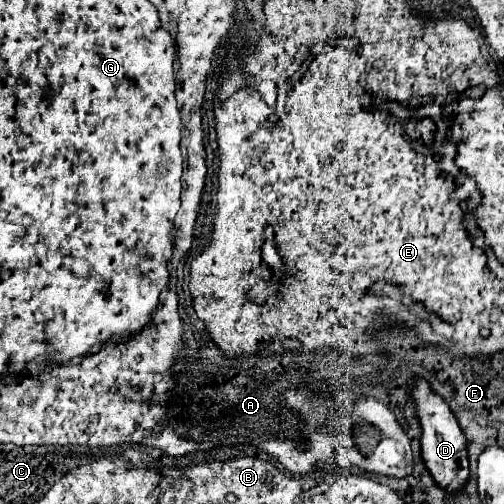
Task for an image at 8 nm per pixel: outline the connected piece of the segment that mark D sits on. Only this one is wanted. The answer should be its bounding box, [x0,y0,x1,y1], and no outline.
[412,377,470,493]

